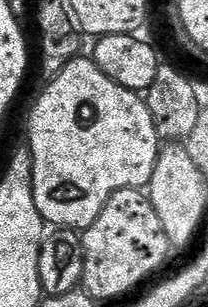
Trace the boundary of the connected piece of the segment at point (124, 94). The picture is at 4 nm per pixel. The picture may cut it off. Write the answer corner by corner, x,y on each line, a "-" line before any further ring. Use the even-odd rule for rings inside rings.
80,57
69,61
59,76
46,86
27,123
26,142
31,149
33,197
44,224
82,233
93,225
93,221
97,221
105,201
109,201
117,189
143,189
150,184
161,140
153,125
146,98
140,92
117,85
117,81
109,81
109,77
97,69
94,58

